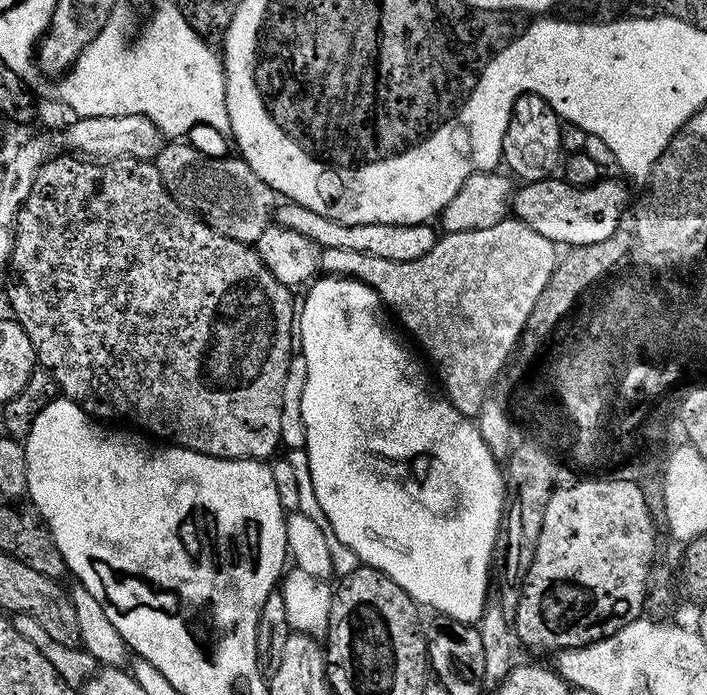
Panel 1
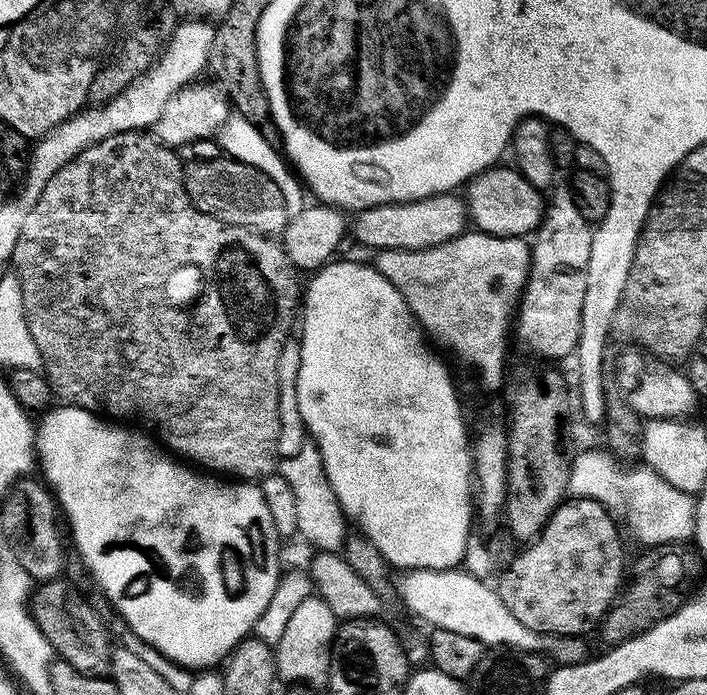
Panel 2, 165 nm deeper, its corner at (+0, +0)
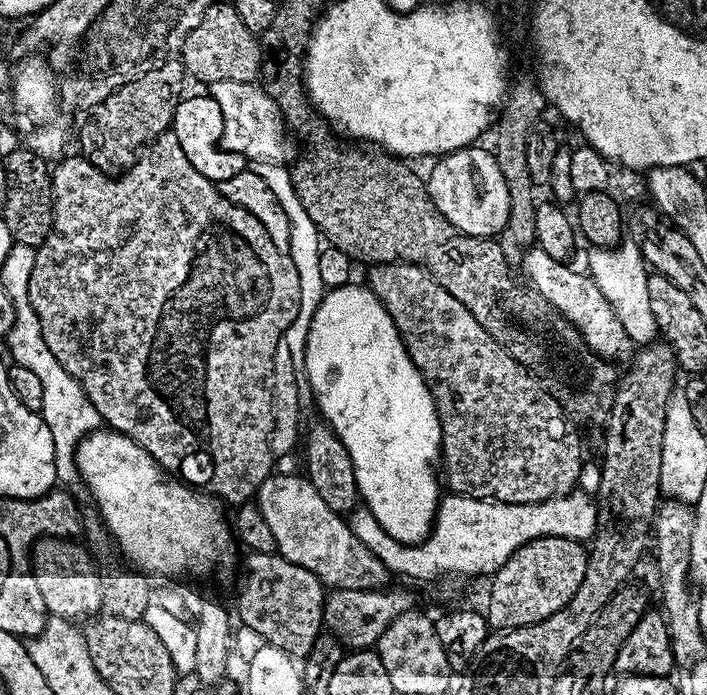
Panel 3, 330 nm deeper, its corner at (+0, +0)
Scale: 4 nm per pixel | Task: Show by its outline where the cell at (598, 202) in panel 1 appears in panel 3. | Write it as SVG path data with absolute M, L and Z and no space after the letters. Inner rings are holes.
M481 146L460 148L457 152L449 152L435 161L432 173L427 173L426 183L428 193L434 206L460 232L471 236L485 238L499 237L501 230L506 226L506 218L510 218L510 192L506 190L506 180L502 178L502 170L498 170L498 162L491 151Z

